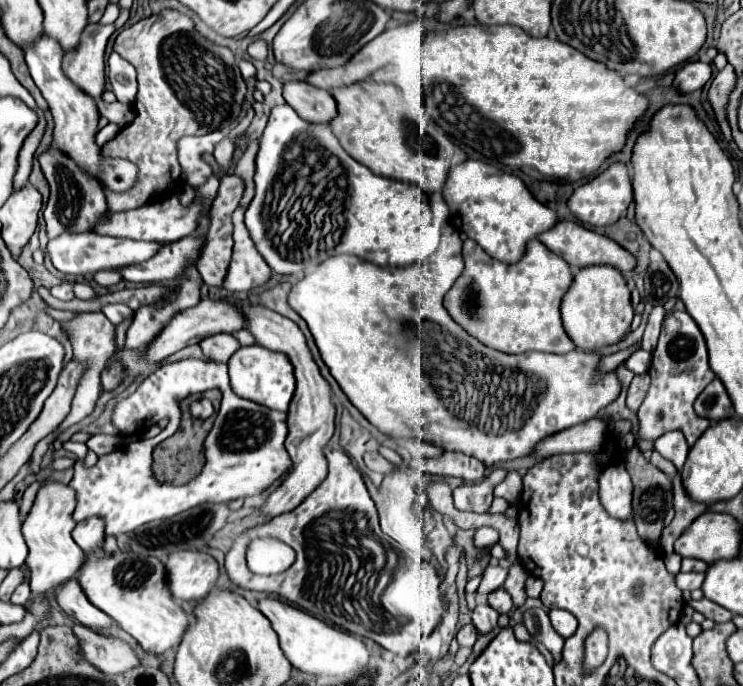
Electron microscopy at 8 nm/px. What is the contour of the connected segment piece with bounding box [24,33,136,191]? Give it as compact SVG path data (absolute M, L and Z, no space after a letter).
M40 35L36 41L28 43L24 47L24 55L26 55L26 65L30 69L30 75L36 83L36 87L40 89L42 97L46 99L50 113L54 117L54 143L58 143L58 147L62 151L66 151L78 165L82 165L82 169L90 171L92 177L104 181L104 185L112 191L126 191L134 185L136 181L136 165L124 159L106 159L100 155L100 147L94 141L94 135L98 131L98 109L96 109L96 101L94 97L86 95L80 87L74 87L74 83L70 83L68 75L62 71L62 59L64 59L64 49L62 45L48 35Z

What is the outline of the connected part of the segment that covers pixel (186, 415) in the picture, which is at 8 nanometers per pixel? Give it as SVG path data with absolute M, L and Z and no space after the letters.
M210 389L210 391L206 391L206 393L200 393L200 397L208 397L208 399L214 403L214 415L208 417L208 419L204 419L204 421L202 421L202 419L194 419L194 417L190 415L188 405L190 405L192 399L198 399L198 395L186 397L186 399L180 403L180 411L182 411L180 429L178 429L172 437L168 437L166 441L162 441L162 443L156 447L156 455L154 455L154 463L152 463L152 473L154 473L154 477L158 479L158 483L182 485L182 483L186 483L188 479L192 479L192 477L198 473L198 469L202 467L202 461L204 461L204 457L202 457L202 443L204 443L208 431L212 429L212 423L214 423L214 419L216 419L218 409L220 409L220 397L222 397L222 393L220 393L218 389Z

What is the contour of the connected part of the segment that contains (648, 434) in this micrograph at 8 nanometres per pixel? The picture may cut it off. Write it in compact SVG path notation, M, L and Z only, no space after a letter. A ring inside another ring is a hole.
M674 311L664 319L658 347L652 353L652 365L648 373L652 377L652 385L646 393L644 403L638 409L638 439L654 441L666 431L678 429L684 433L688 445L694 445L694 441L710 427L710 421L698 417L692 405L694 399L716 375L708 365L708 349L704 343L704 335L686 311ZM658 413L662 413L662 419L658 419Z

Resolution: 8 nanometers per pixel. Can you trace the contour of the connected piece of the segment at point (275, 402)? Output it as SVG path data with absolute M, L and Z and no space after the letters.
M248 345L248 347L240 347L228 359L228 369L230 369L230 385L234 393L258 405L270 407L274 411L288 411L290 399L296 389L296 379L294 379L292 363L286 355L264 349L260 345Z

